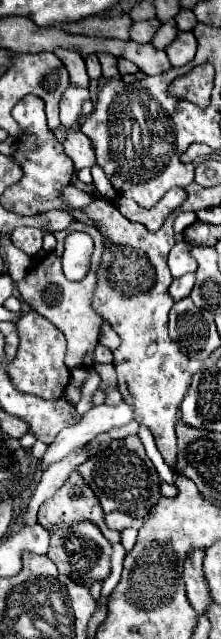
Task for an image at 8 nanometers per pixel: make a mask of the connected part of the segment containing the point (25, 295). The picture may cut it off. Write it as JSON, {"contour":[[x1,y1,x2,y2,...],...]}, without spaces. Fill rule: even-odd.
{"contour":[[73,222,67,230,63,232,55,232,57,238,57,248,55,254,51,253,29,270,29,274,17,282,17,288,21,292,21,298,43,318,47,318,49,322,53,322,67,338,67,356,65,356,65,366,69,370,73,368,91,368,93,366,93,348,99,344,99,326,101,326,101,316,95,314,95,310,91,308,91,298,93,298,93,288,97,284,95,278,95,270,101,262,101,250,103,250,103,238,99,234,97,228,81,224,81,222],[71,232,87,232,93,240,95,240,95,250,93,250,93,260,91,260,91,270,89,274,79,280,79,282,69,282,63,276,61,270,61,252,63,252,63,238]]}

